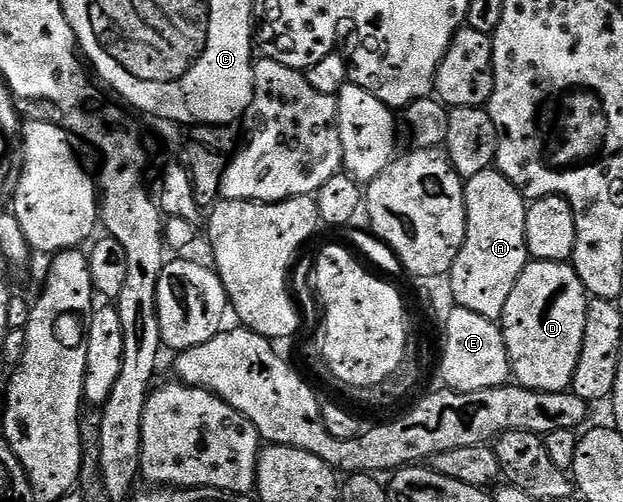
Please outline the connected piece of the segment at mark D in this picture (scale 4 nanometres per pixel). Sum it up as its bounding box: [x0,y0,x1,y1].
[500,262,591,392]

